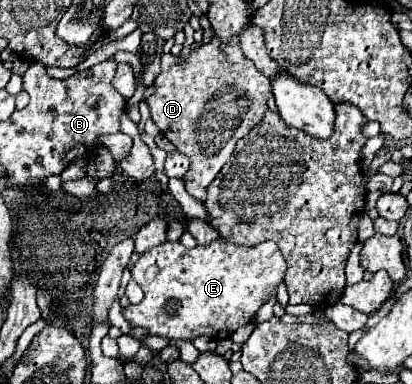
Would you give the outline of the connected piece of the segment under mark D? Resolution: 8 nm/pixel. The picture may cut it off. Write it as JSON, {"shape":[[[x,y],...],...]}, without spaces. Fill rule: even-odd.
{"shape":[[[213,37],[211,43],[191,51],[183,61],[171,53],[161,57],[161,75],[155,79],[153,95],[145,101],[161,135],[191,161],[191,169],[183,177],[187,193],[205,203],[207,185],[231,157],[237,139],[263,119],[269,97],[271,81],[255,69],[251,59],[243,57],[239,37],[225,51],[221,51],[221,41]],[[239,83],[241,93],[237,93]]]}

